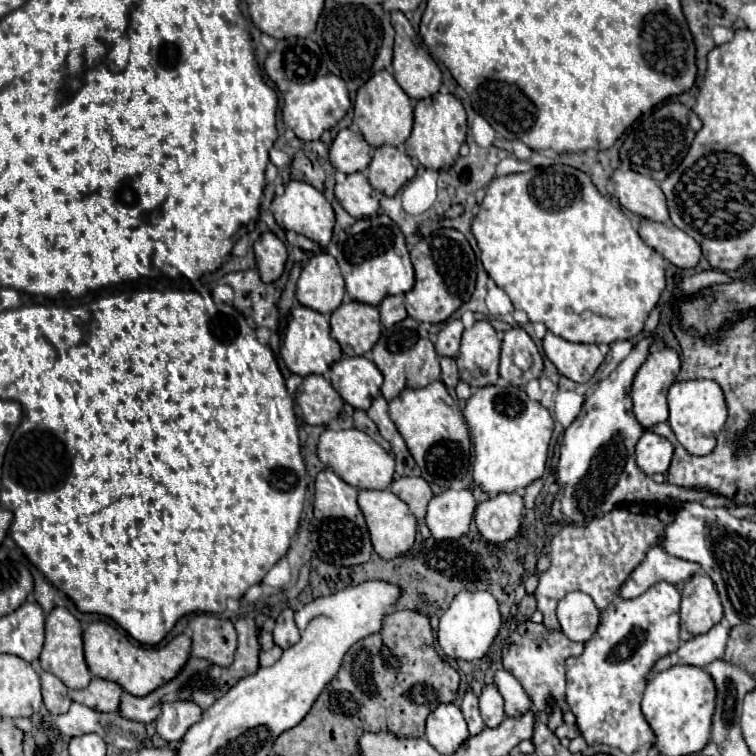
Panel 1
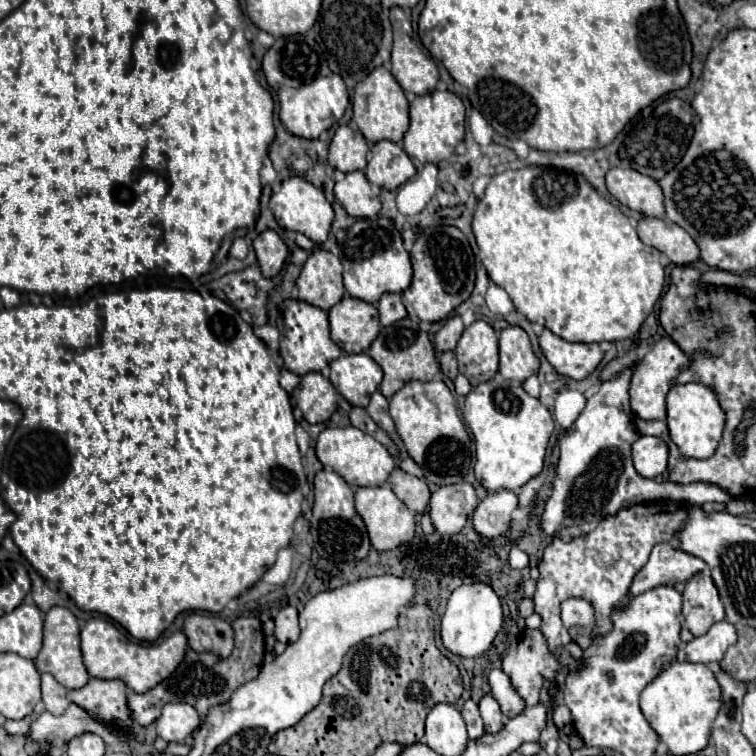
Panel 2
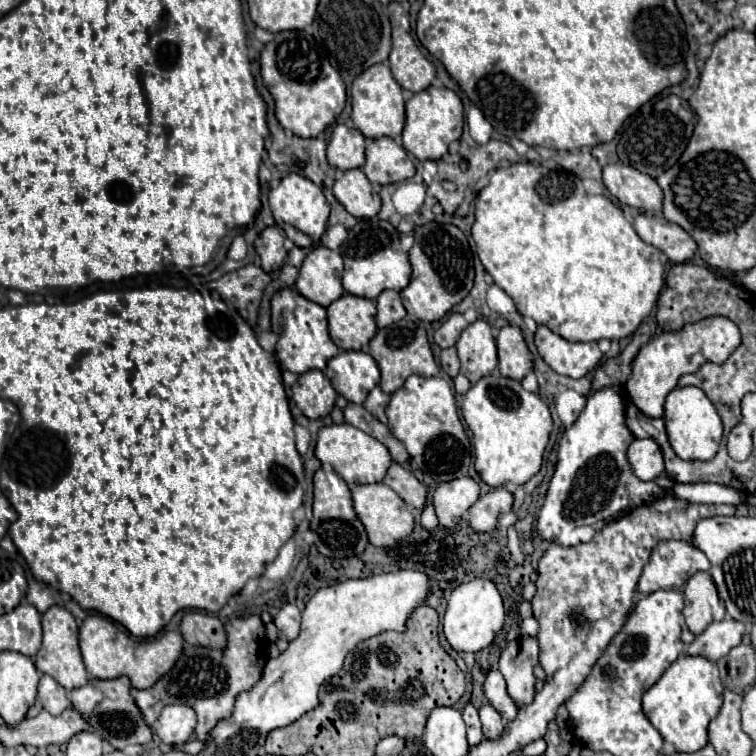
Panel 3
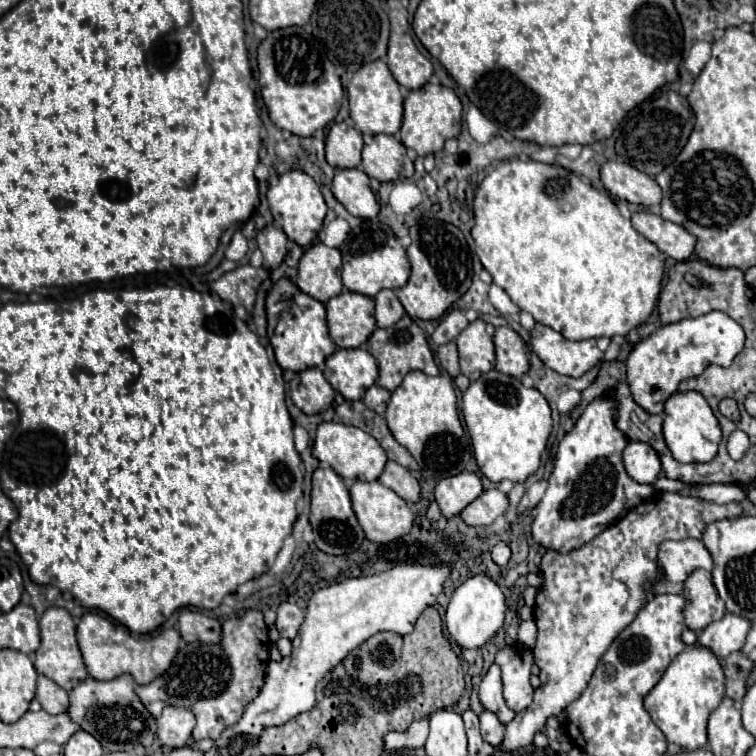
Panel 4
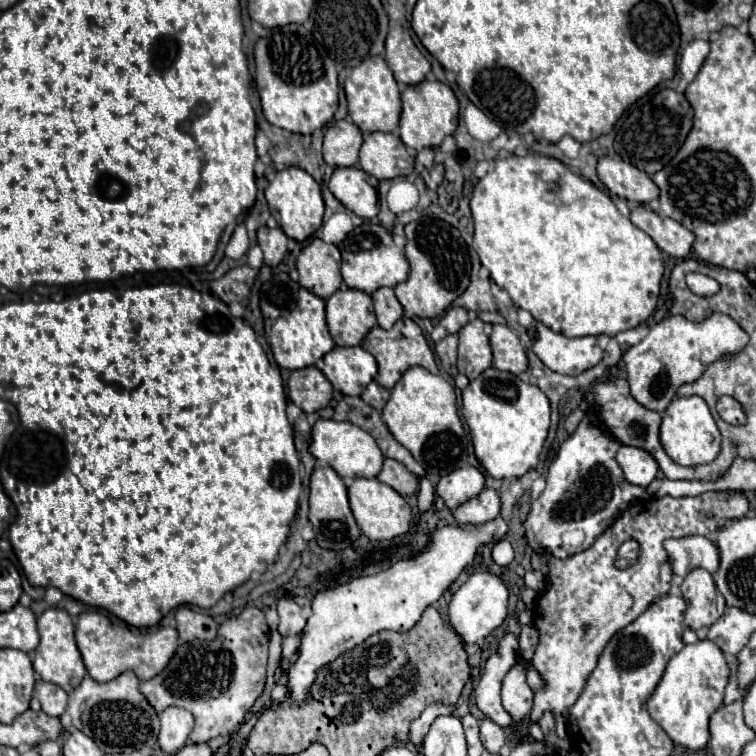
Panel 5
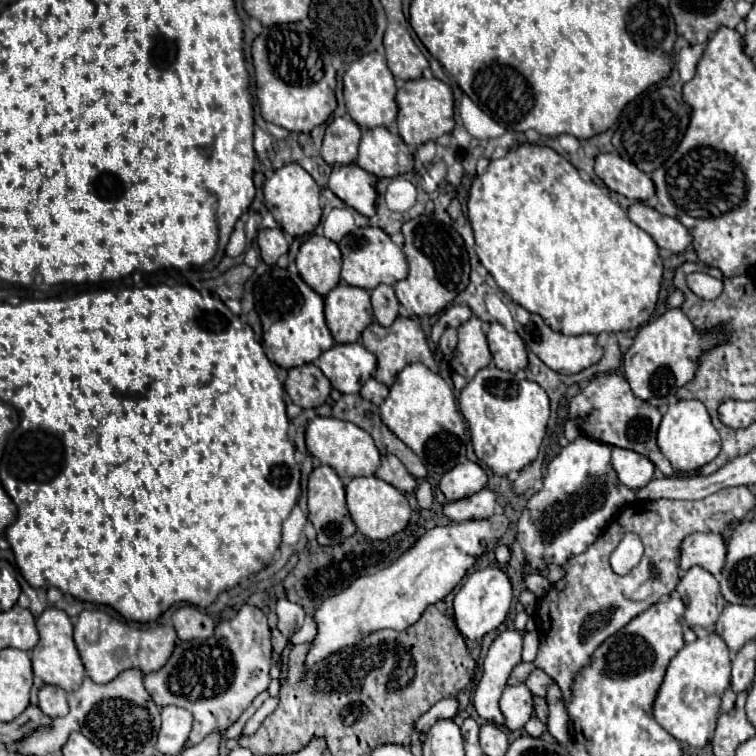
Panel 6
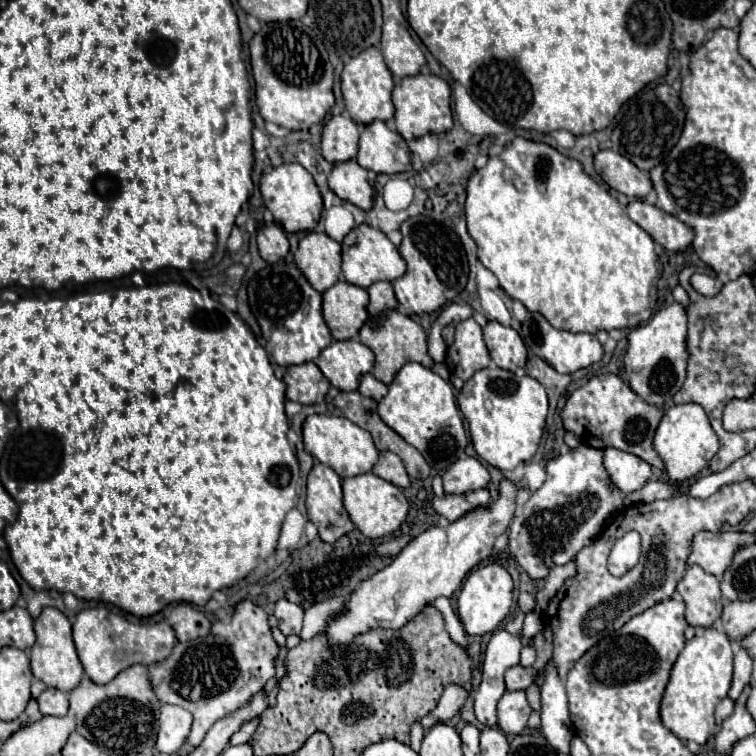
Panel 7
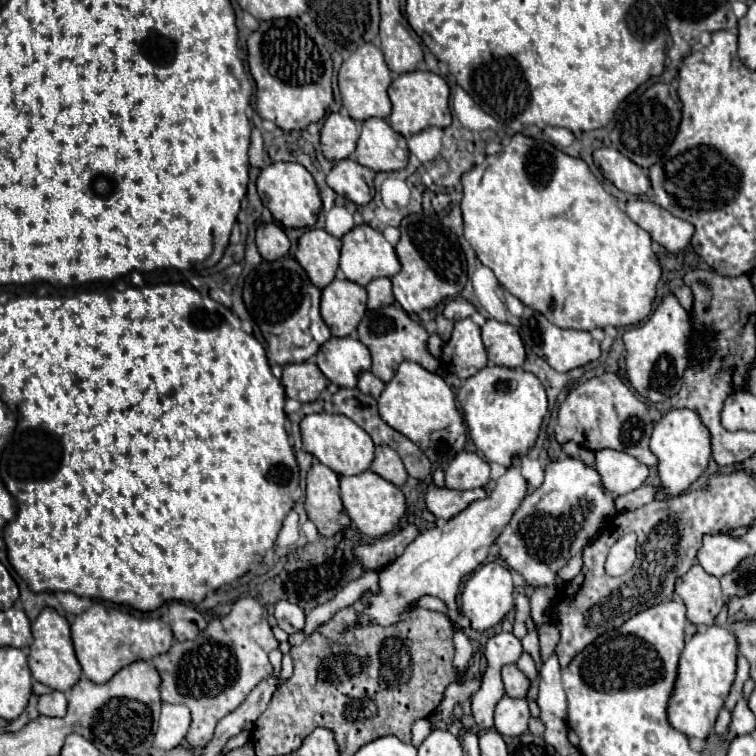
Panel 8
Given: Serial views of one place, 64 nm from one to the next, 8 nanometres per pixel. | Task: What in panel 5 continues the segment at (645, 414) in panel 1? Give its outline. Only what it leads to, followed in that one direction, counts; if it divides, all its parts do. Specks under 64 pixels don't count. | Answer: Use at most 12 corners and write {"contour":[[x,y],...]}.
{"contour":[[670,314],[622,360],[630,392],[664,412],[682,384],[748,340],[730,316]]}

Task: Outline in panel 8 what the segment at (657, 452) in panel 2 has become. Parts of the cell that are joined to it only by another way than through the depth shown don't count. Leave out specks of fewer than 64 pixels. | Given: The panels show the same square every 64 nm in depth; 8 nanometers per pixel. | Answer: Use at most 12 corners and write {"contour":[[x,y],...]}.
{"contour":[[598,450],[596,472],[616,496],[640,488],[646,464]]}

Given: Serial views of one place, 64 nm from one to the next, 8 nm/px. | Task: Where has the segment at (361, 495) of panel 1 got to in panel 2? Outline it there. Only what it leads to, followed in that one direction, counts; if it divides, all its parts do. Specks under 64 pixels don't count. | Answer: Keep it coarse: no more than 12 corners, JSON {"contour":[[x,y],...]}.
{"contour":[[388,486],[356,488],[376,550],[412,540],[414,514]]}

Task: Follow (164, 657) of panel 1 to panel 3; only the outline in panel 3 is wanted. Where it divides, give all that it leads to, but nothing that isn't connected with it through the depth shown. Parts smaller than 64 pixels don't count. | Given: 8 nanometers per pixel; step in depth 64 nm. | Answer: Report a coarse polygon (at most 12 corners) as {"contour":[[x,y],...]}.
{"contour":[[106,616],[82,622],[82,658],[100,680],[150,688],[178,660],[178,630],[132,638]]}

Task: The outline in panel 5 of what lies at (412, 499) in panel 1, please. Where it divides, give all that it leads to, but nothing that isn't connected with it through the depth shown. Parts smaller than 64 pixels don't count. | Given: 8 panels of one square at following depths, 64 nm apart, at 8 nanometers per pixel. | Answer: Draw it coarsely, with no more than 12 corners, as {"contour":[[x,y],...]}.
{"contour":[[392,458],[376,478],[402,496],[418,490],[418,478]]}

